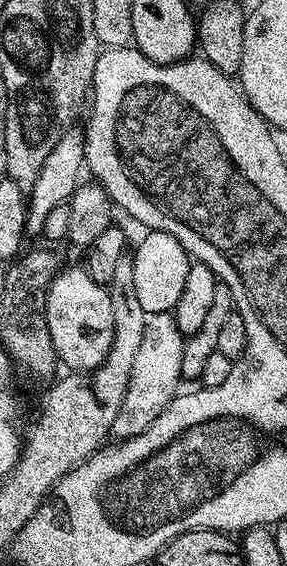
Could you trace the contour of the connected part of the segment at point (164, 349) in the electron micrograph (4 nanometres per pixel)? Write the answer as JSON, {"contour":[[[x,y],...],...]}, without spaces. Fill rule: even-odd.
{"contour":[[[172,314],[150,315],[146,318],[143,341],[140,342],[139,349],[135,352],[135,361],[131,364],[123,405],[113,422],[111,435],[114,440],[130,439],[143,433],[143,429],[152,425],[155,417],[159,417],[159,413],[167,409],[170,401],[177,398],[177,386],[182,386],[183,383],[181,366],[185,340]]]}

